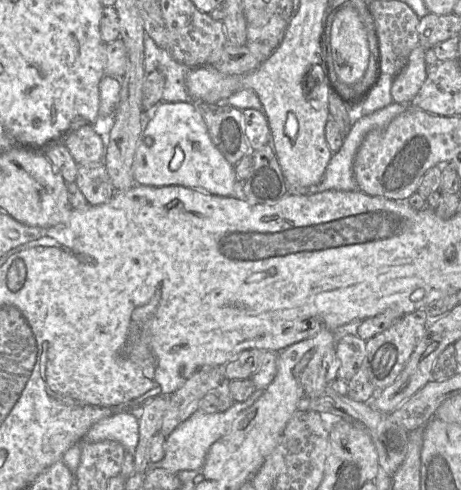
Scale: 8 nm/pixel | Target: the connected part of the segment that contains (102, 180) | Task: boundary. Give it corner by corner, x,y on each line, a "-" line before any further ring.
104,164
78,165
75,184
90,205
101,205
115,194

